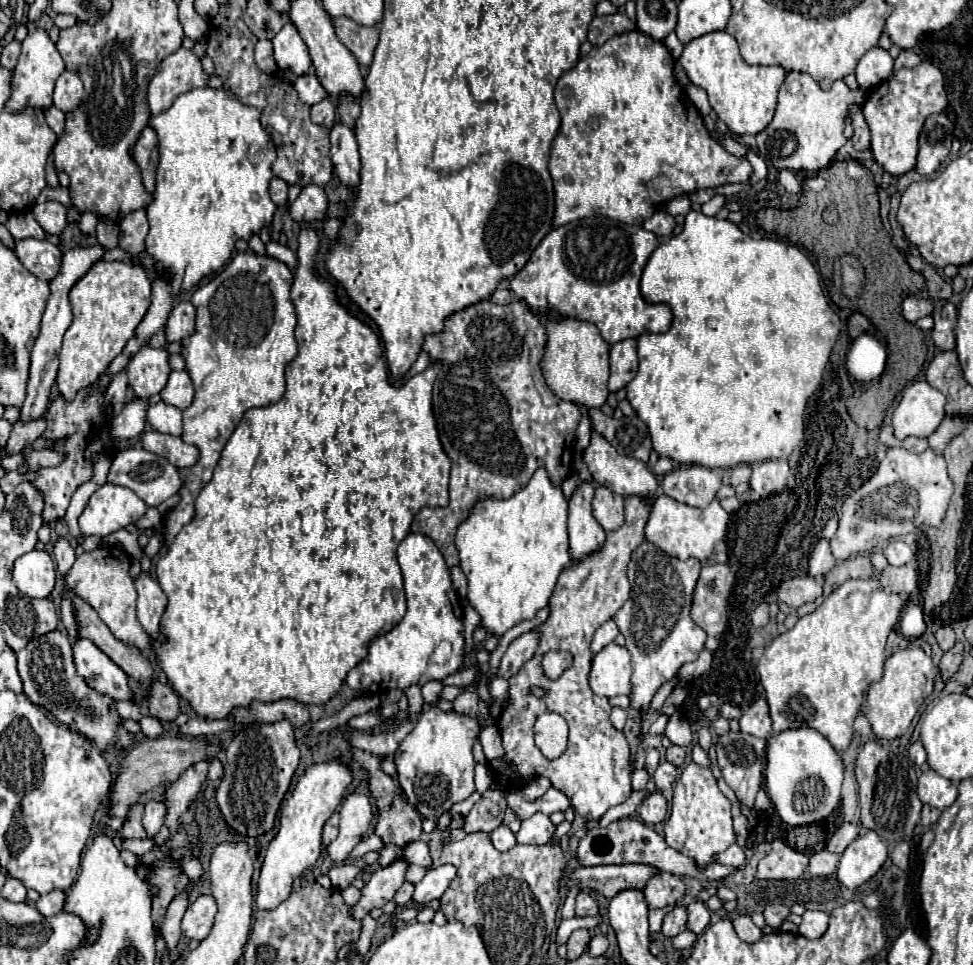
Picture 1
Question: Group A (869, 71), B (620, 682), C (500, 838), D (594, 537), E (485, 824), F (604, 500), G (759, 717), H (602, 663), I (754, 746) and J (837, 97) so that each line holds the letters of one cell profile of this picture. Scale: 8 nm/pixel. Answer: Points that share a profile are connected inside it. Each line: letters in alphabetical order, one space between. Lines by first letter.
A
B H
C
D
E
F
G
I
J

